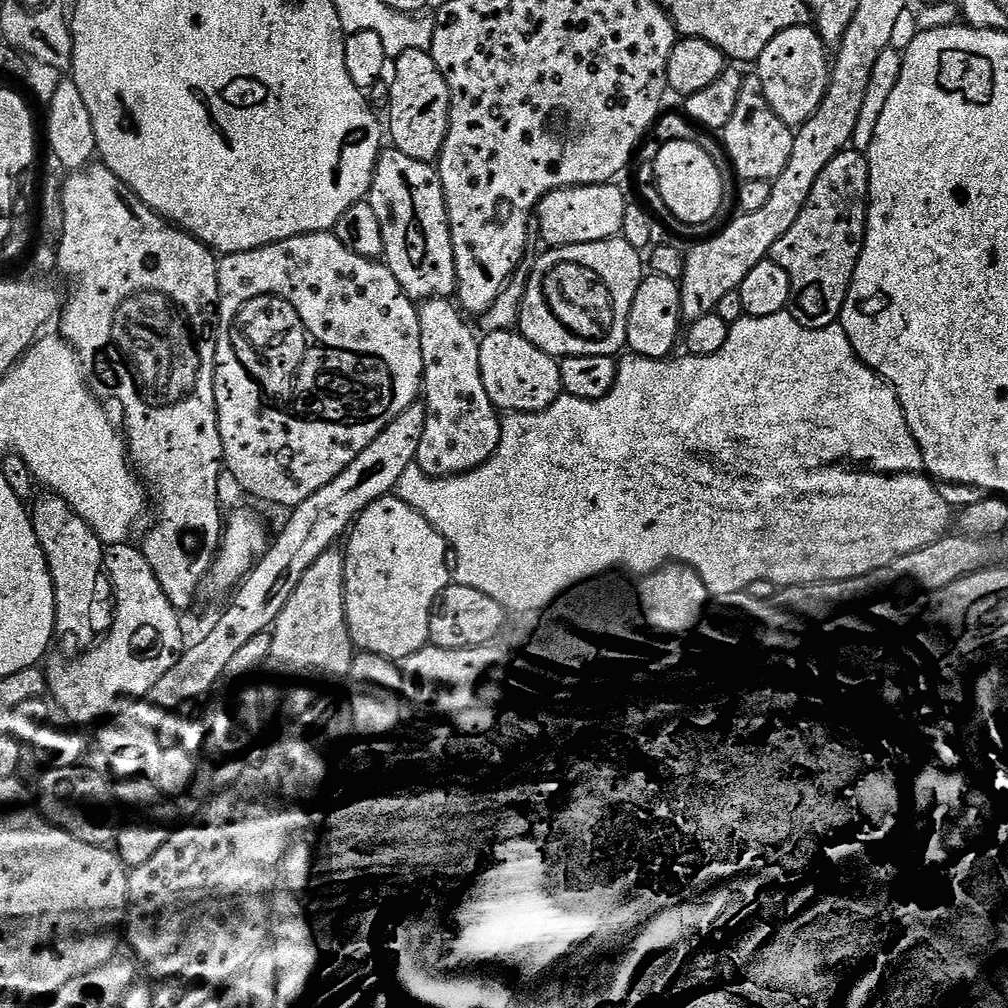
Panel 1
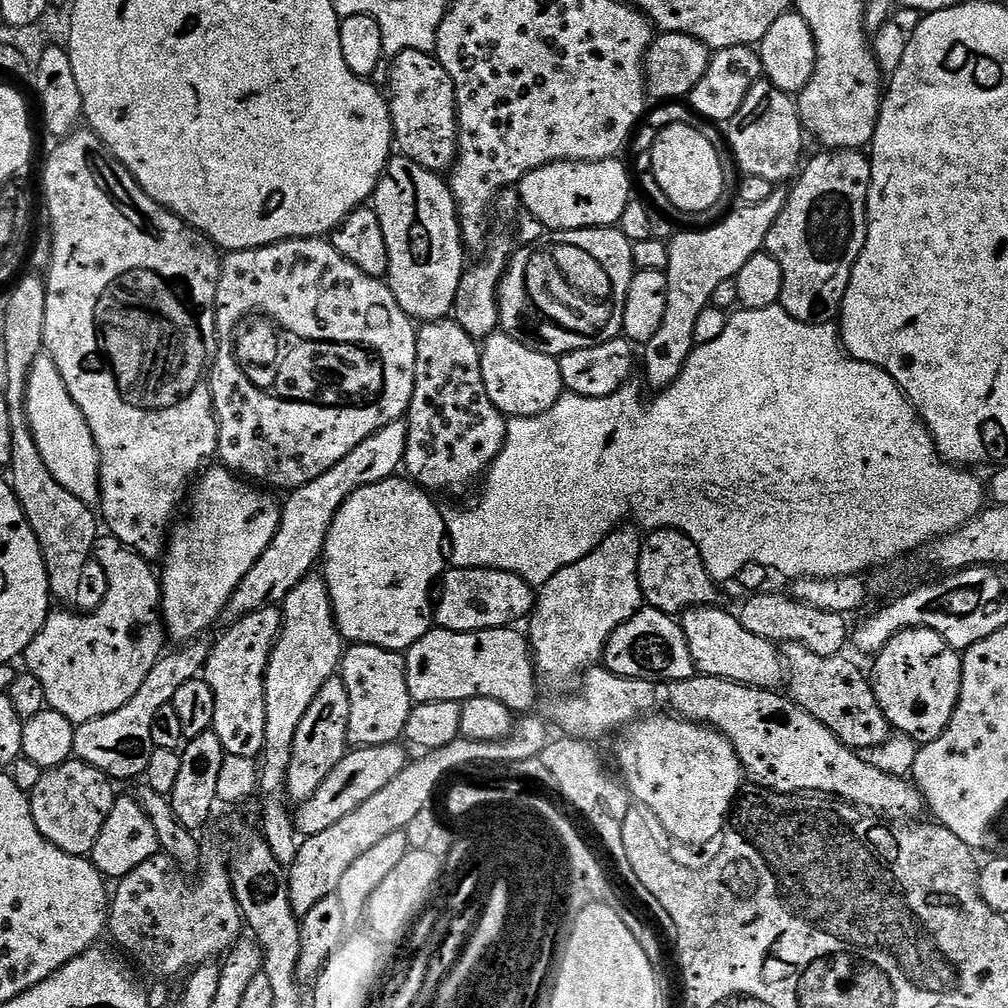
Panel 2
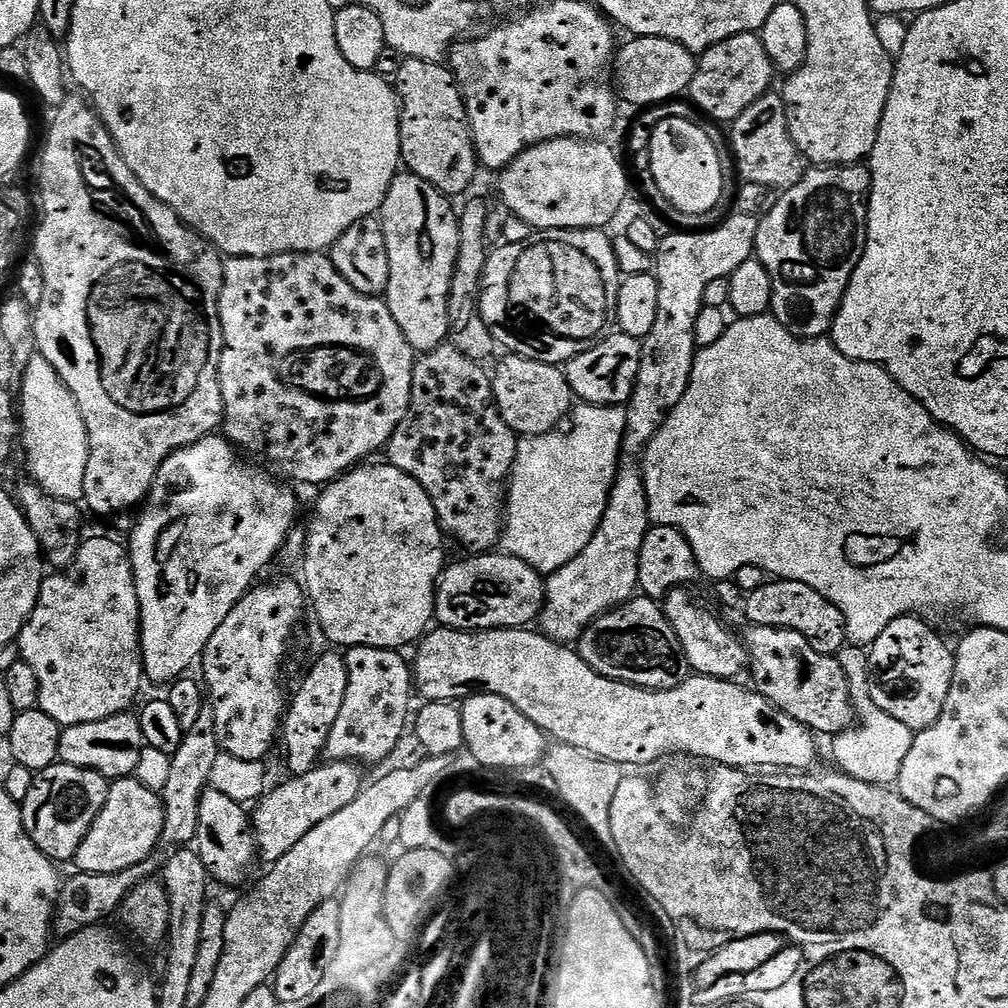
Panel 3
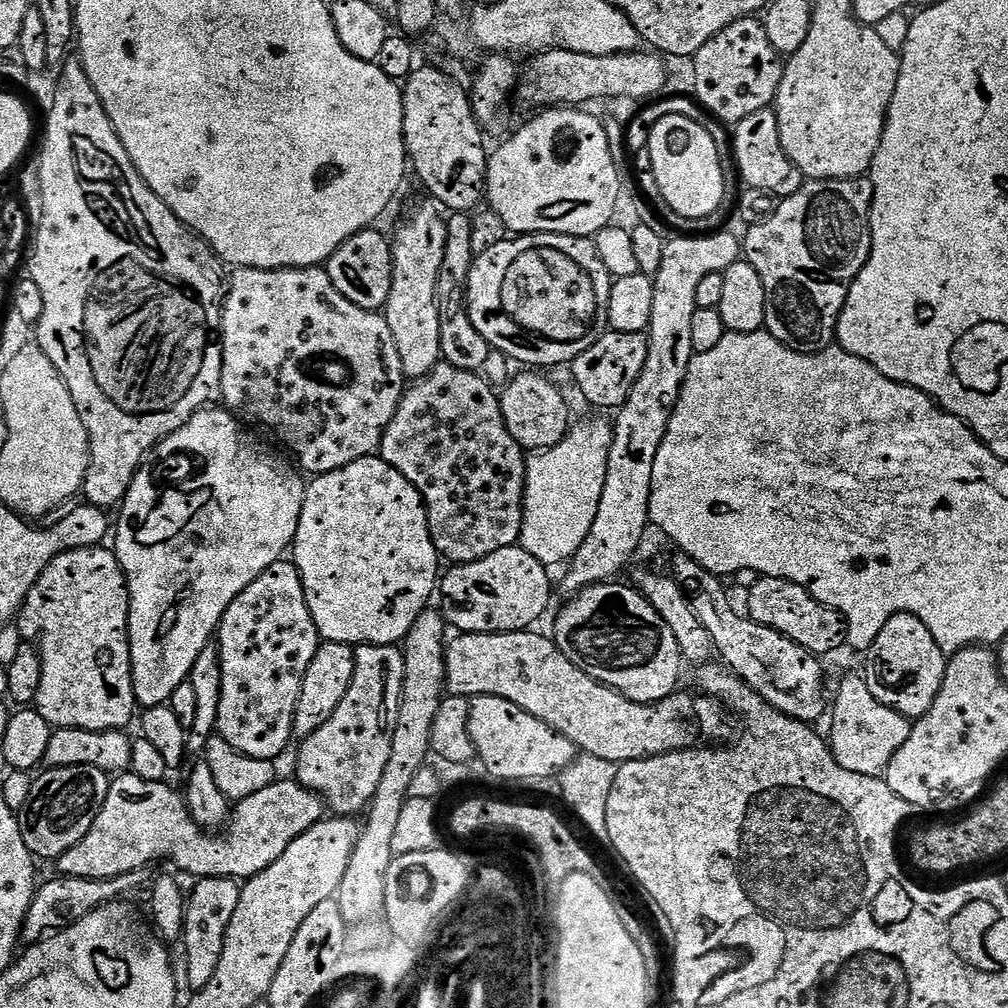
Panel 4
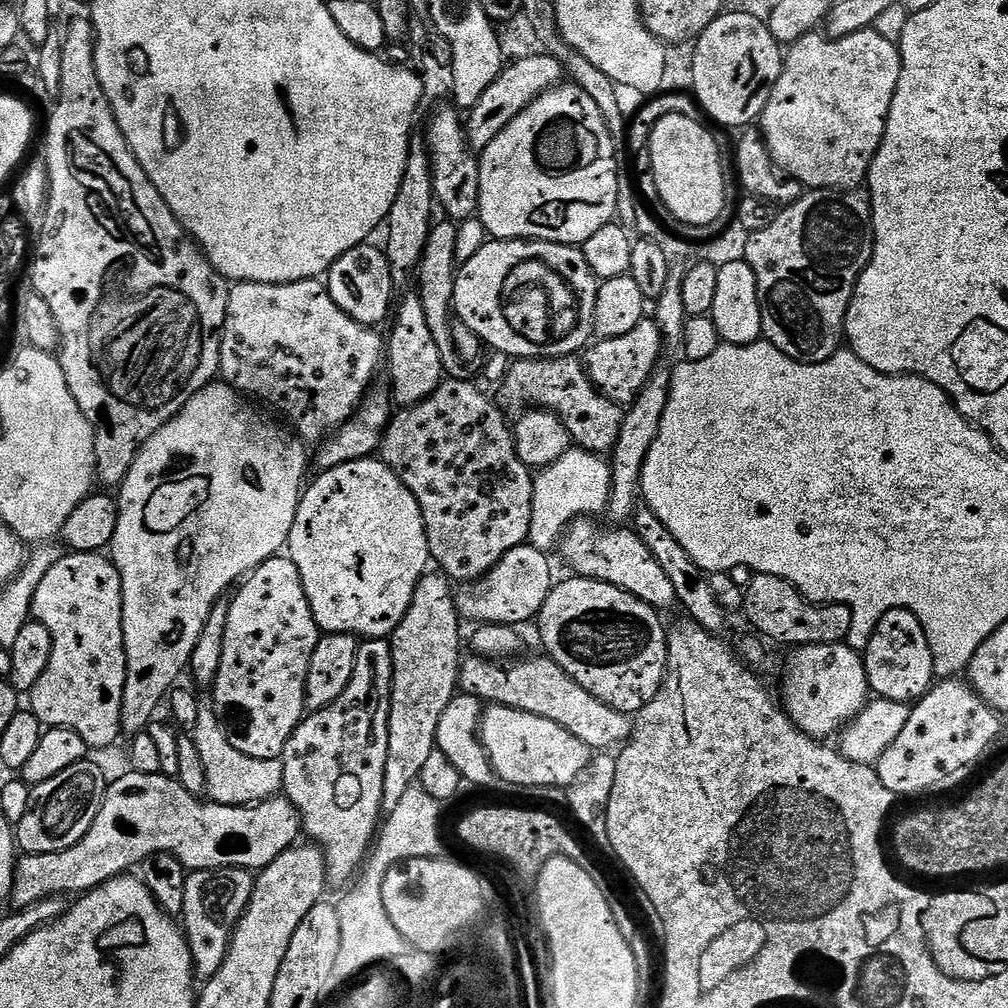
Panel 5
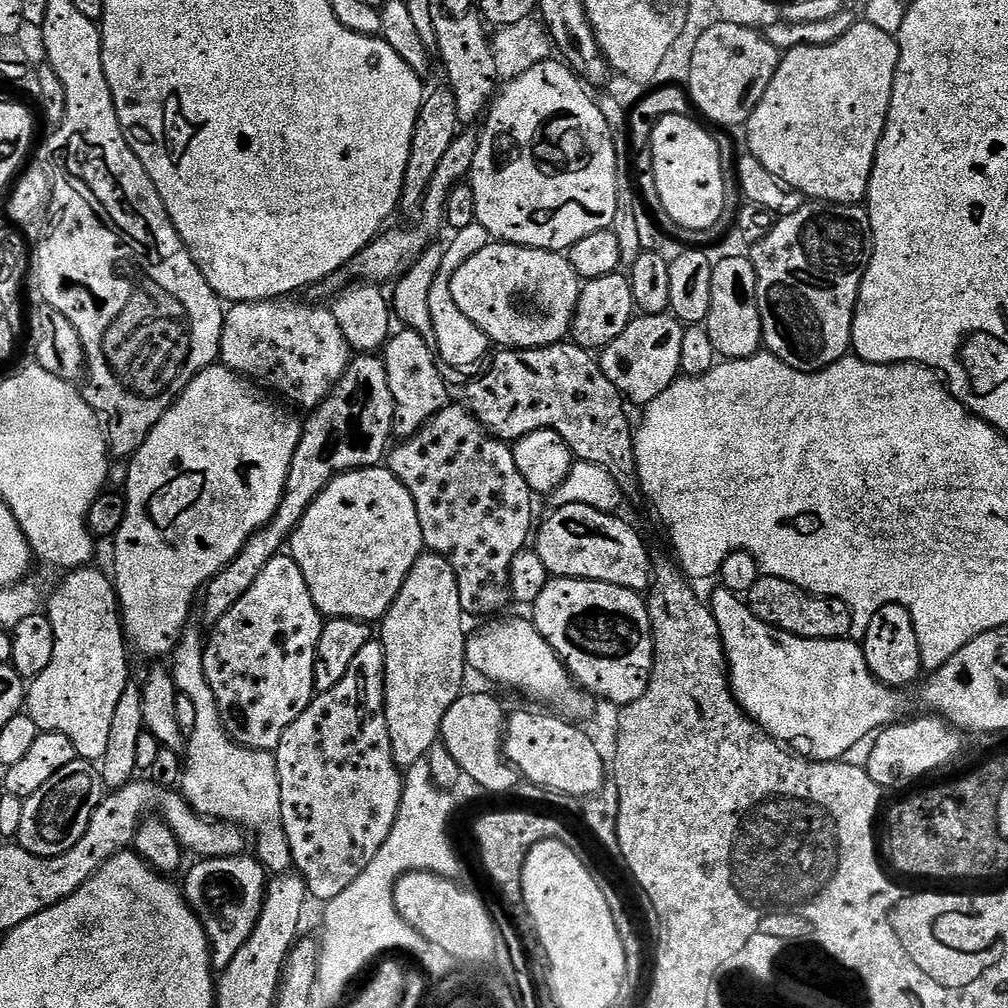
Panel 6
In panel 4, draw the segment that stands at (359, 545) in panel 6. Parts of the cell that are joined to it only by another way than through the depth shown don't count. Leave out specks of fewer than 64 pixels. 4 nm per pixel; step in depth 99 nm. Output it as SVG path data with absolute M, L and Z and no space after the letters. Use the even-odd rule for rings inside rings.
M376 454L366 458L358 458L358 462L350 462L350 466L342 466L342 470L334 470L317 476L305 487L302 514L298 518L298 530L296 537L292 540L290 556L296 565L296 569L300 572L302 586L306 594L306 606L314 618L314 626L318 630L321 641L342 642L353 646L361 644L396 646L403 642L410 634L410 626L414 626L414 622L418 622L420 615L431 605L428 604L431 600L433 603L438 592L438 581L442 576L442 567L440 568L442 557L430 538L428 511L420 496L420 491L405 476L398 474L398 470L394 470L394 466L390 466Z

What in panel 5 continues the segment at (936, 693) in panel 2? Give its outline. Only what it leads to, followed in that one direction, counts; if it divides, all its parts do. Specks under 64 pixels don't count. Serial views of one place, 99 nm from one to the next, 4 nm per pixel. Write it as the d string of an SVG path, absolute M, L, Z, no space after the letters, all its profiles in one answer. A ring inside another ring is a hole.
M901 608L890 610L878 622L862 655L868 687L882 700L911 705L922 699L937 679L934 674L934 658L930 654L930 642L926 642L926 630L922 630L922 622Z

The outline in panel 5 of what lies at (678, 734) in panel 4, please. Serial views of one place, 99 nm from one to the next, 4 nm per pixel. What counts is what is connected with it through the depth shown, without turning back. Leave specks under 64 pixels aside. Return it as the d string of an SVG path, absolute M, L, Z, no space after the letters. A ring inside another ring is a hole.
M465 655L460 661L459 691L466 696L477 696L481 702L526 710L526 714L538 714L538 718L550 718L550 722L558 722L562 730L570 730L574 738L582 738L593 750L612 750L612 747L623 745L632 734L632 720L594 698L590 690L582 690L551 656L539 655L528 656L525 660L516 658L508 663L486 656Z

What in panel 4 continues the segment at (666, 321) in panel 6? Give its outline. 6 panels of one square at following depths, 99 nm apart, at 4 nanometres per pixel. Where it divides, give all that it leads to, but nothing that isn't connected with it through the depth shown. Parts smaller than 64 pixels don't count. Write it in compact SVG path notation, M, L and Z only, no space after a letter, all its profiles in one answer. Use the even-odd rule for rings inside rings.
M607 331L599 336L578 358L572 361L570 371L576 379L576 388L596 408L612 408L619 410L630 398L630 390L634 382L638 382L638 374L642 374L642 366L646 366L648 353L648 337L643 332Z

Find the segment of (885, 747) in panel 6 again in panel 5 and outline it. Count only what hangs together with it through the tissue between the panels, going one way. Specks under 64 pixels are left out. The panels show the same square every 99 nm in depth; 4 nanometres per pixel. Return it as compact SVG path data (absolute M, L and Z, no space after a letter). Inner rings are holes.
M953 678L950 680L940 680L939 683L933 686L922 699L915 701L909 721L906 722L906 726L904 726L902 732L898 734L898 738L890 743L889 748L885 750L880 760L875 763L874 767L878 774L878 778L882 782L882 786L886 786L886 790L890 790L893 797L896 798L900 798L900 796L920 796L923 792L948 792L951 788L958 787L963 780L971 778L972 771L979 766L980 759L988 752L988 747L999 738L1000 720L1002 720L1001 713L990 707L989 704L974 691L967 679Z

